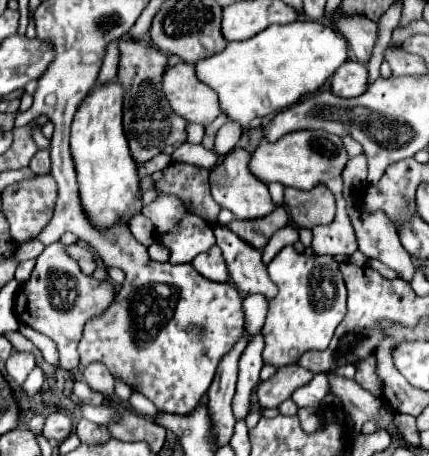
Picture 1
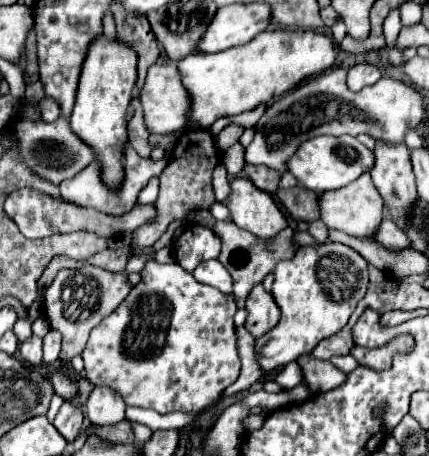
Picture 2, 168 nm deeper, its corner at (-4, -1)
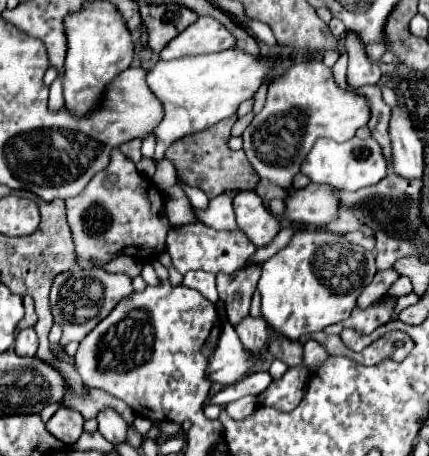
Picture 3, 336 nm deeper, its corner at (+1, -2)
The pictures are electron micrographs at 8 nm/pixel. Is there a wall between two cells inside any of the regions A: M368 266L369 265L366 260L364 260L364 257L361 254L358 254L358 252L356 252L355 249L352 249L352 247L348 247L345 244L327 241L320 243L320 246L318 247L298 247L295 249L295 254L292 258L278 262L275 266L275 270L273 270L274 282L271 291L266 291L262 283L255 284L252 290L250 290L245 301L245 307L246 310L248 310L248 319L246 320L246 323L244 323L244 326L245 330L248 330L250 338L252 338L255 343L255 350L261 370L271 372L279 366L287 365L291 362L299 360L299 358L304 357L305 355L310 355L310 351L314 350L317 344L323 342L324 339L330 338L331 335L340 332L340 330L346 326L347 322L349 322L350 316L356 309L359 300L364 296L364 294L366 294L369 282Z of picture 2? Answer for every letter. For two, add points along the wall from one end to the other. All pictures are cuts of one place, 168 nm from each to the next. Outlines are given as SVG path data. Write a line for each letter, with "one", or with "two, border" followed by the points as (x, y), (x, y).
A: two, border (271, 291), (271, 296), (279, 309), (280, 315), (270, 329), (253, 340)

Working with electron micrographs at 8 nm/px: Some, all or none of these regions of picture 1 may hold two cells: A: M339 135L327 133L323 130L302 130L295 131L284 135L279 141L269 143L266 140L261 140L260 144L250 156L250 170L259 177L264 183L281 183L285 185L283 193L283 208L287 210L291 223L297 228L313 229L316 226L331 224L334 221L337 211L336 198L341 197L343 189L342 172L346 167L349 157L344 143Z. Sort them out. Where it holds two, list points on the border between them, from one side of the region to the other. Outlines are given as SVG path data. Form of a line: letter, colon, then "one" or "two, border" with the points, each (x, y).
A: two, border (285, 187), (295, 187), (308, 191), (321, 184), (336, 197)

